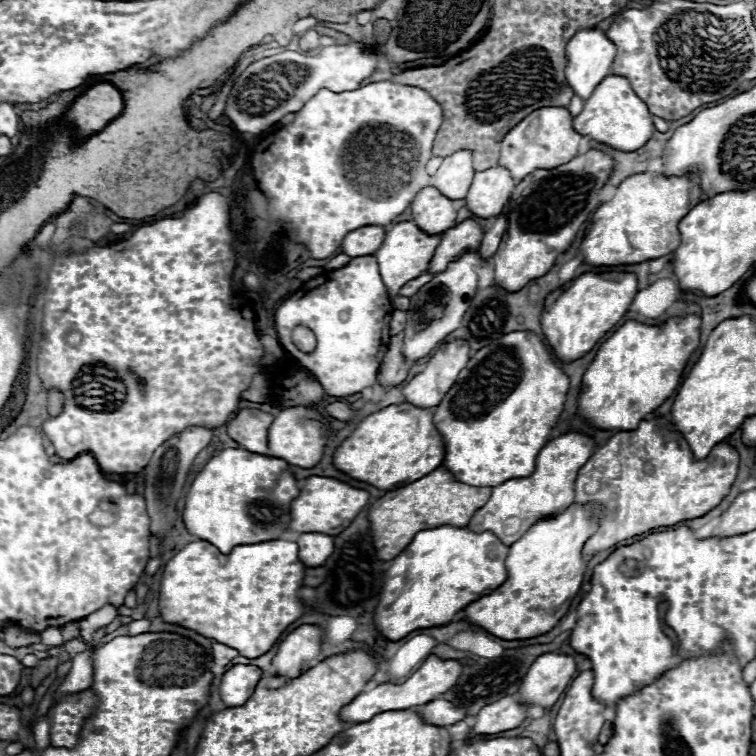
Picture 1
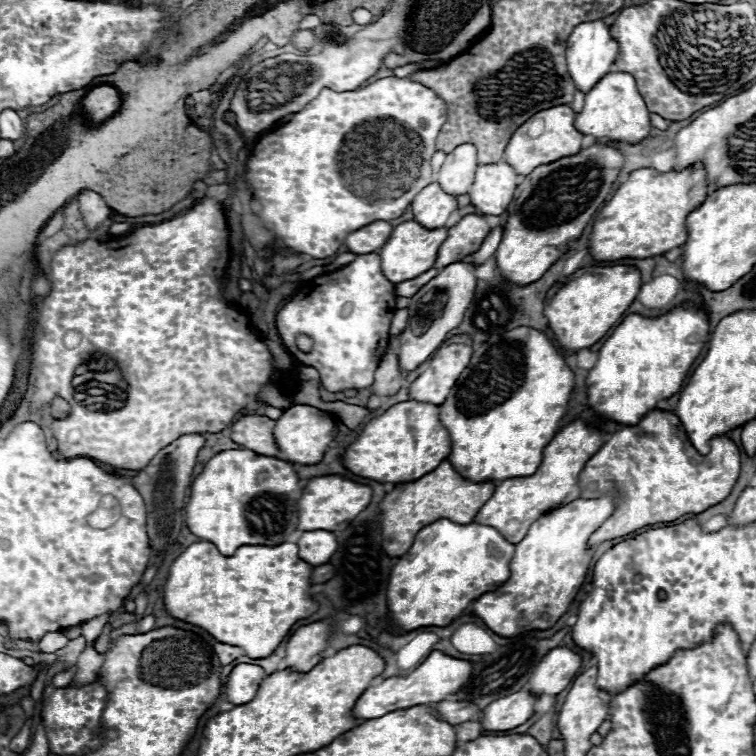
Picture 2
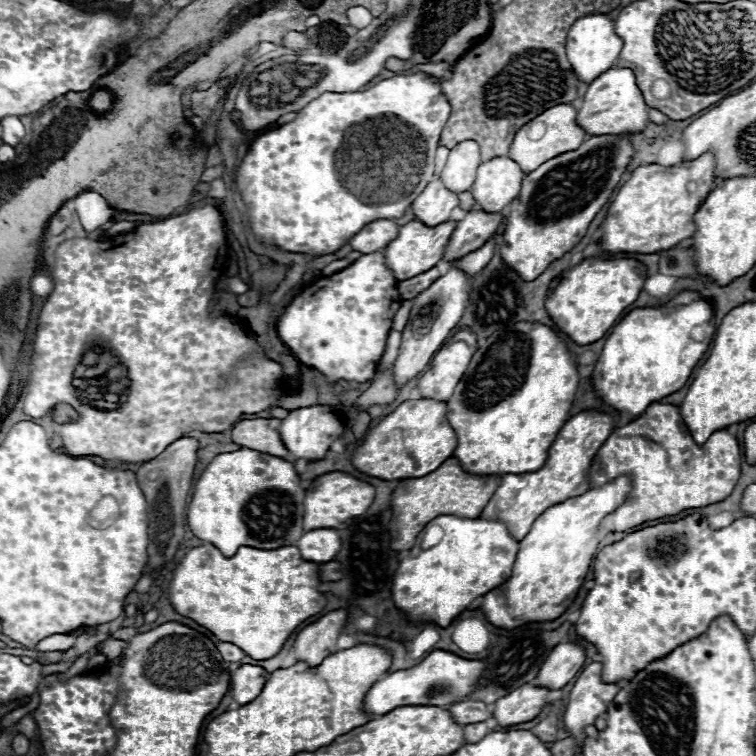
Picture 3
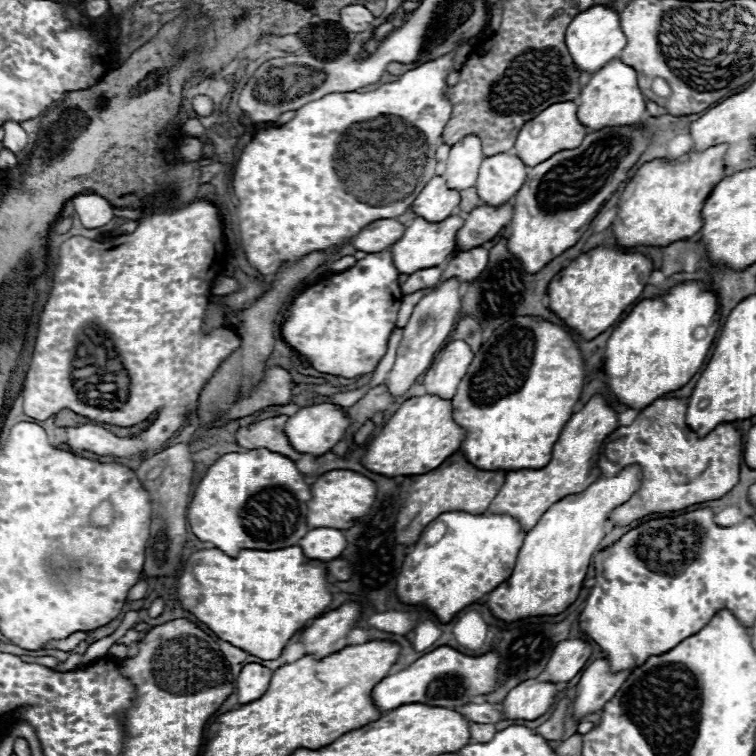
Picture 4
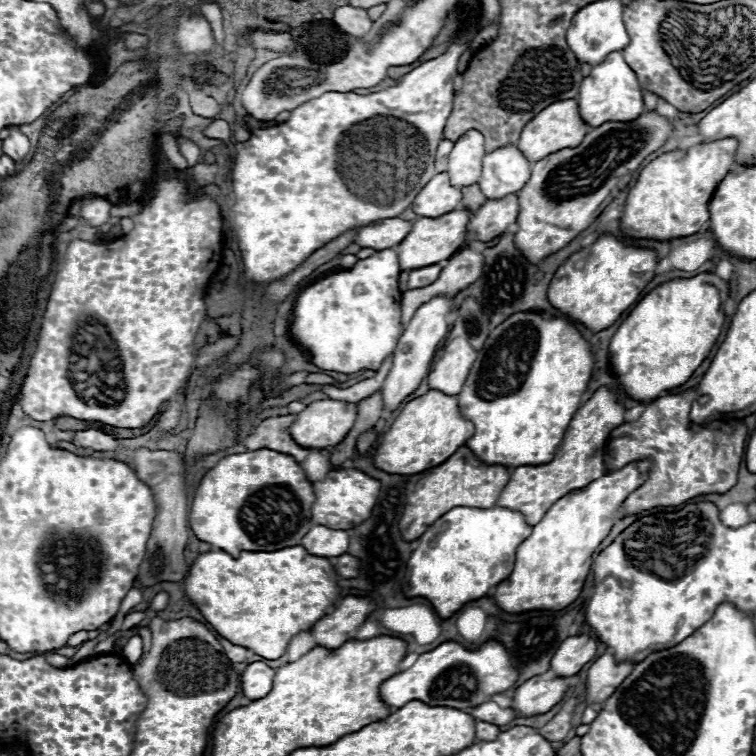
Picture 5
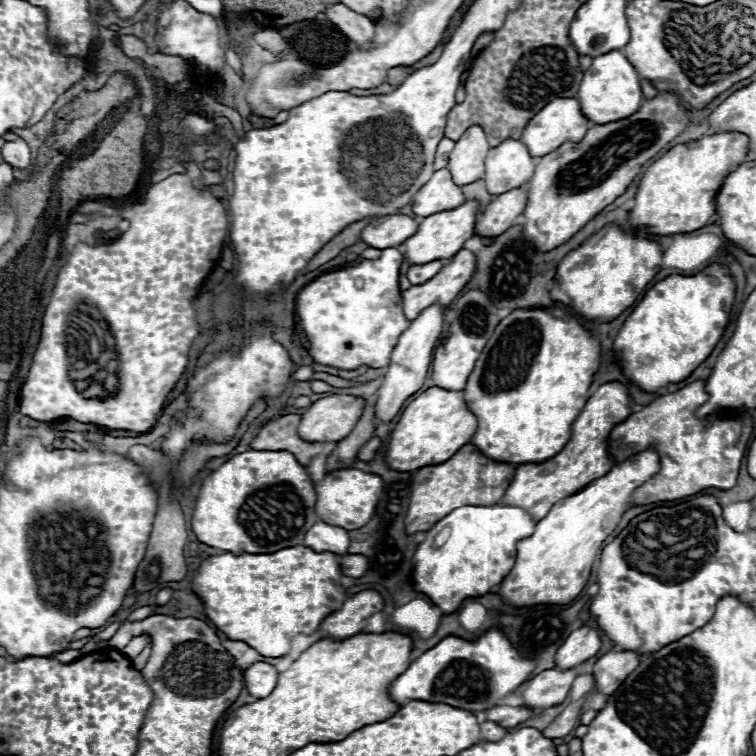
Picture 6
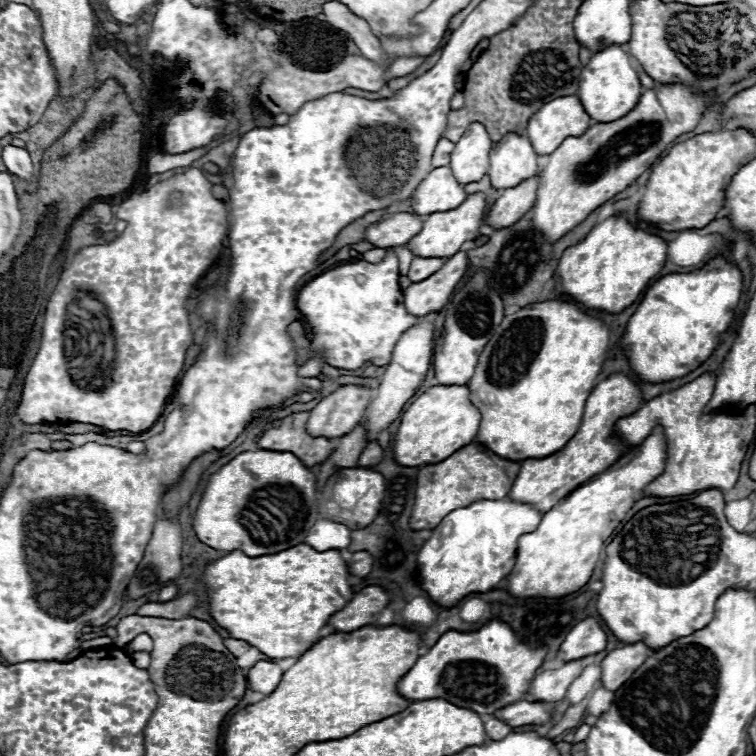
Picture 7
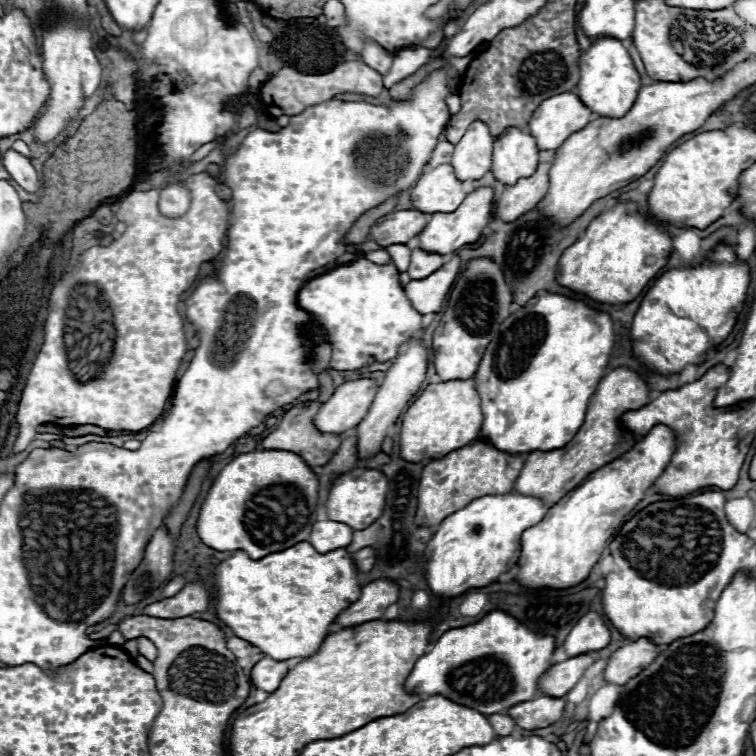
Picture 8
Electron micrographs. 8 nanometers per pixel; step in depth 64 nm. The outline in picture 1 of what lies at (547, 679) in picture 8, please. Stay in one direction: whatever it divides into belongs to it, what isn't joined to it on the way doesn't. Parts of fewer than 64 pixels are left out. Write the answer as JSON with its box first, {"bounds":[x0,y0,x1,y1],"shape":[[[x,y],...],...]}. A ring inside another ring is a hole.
{"bounds":[468,696,528,740],"shape":[[[506,696],[502,700],[484,706],[474,718],[474,726],[468,734],[468,740],[480,734],[496,734],[496,732],[516,728],[526,718],[526,710],[528,706],[518,704],[516,696]]]}

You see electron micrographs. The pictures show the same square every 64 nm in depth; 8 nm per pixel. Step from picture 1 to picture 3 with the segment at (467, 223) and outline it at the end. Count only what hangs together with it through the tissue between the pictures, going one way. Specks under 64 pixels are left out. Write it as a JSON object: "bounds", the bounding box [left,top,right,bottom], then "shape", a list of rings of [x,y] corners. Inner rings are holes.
{"bounds":[444,210,502,262],"shape":[[[470,210],[462,222],[454,228],[450,242],[444,250],[444,262],[454,262],[474,250],[478,250],[498,228],[502,214],[488,214],[484,210]]]}

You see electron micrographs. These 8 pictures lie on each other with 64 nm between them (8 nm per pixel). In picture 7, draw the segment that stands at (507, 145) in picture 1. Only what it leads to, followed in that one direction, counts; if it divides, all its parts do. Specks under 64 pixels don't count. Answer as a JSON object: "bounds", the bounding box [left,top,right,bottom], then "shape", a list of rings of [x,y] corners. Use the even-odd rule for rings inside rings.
{"bounds":[526,96,592,156],"shape":[[[560,96],[546,102],[528,122],[526,138],[530,138],[538,156],[554,152],[570,134],[582,134],[592,124],[576,96]]]}

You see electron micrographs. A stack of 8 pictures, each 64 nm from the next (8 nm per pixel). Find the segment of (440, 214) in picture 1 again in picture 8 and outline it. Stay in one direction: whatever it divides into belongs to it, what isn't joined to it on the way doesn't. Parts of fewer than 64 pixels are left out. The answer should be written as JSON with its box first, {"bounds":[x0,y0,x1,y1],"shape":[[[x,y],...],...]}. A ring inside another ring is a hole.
{"bounds":[410,164,466,214],"shape":[[[442,164],[430,172],[424,172],[418,184],[410,190],[410,196],[416,210],[434,214],[454,212],[466,198],[466,192],[462,188],[462,182],[454,176],[452,166]]]}

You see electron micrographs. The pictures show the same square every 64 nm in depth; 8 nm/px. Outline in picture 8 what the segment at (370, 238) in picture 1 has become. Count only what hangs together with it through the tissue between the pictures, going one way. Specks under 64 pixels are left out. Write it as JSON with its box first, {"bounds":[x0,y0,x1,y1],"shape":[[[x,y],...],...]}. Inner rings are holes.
{"bounds":[370,210,430,248],"shape":[[[418,210],[392,212],[380,218],[370,228],[370,238],[382,248],[392,246],[392,244],[406,244],[410,238],[418,236],[424,230],[428,218],[430,218],[428,214],[418,212]]]}

